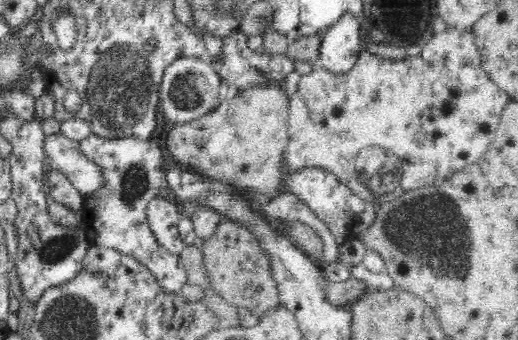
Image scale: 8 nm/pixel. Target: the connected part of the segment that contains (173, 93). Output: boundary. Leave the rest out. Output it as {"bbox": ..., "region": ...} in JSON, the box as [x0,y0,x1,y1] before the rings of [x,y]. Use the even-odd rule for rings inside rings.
{"bbox":[158,56,233,125],"region":[[[179,56],[163,69],[158,95],[158,107],[172,125],[184,124],[207,115],[231,98],[233,88],[213,66],[213,62],[199,56]]]}

